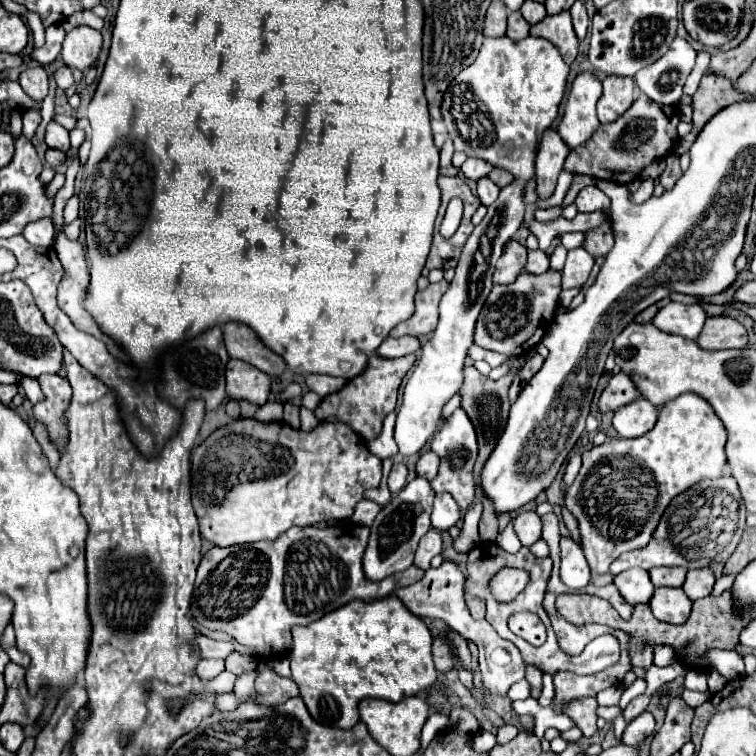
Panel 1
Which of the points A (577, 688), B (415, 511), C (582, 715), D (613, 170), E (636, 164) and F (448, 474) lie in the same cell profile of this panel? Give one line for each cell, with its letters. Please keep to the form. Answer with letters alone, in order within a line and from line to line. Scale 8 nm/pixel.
A
B
C
D E
F

